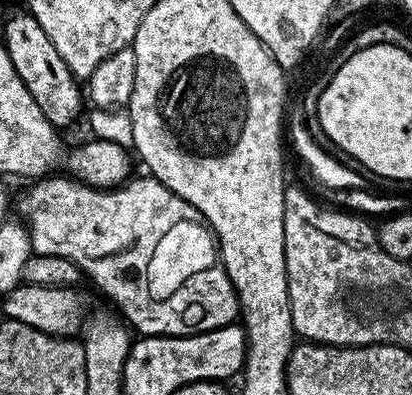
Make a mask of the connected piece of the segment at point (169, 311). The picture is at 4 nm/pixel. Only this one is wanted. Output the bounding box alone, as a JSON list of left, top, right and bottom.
[20,175,238,337]

